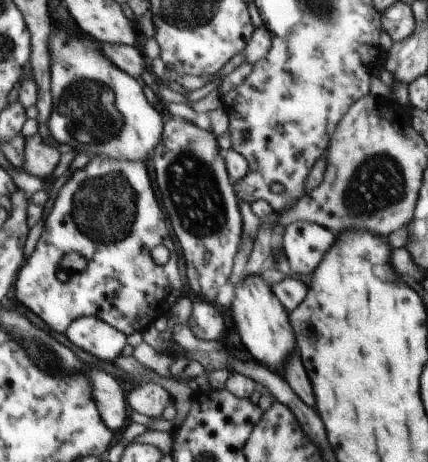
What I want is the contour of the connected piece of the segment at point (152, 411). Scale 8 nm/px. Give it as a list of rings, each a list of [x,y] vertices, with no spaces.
[[[147,382],[138,385],[129,393],[129,404],[133,410],[152,419],[161,419],[169,404],[177,404],[169,391],[159,384]]]

